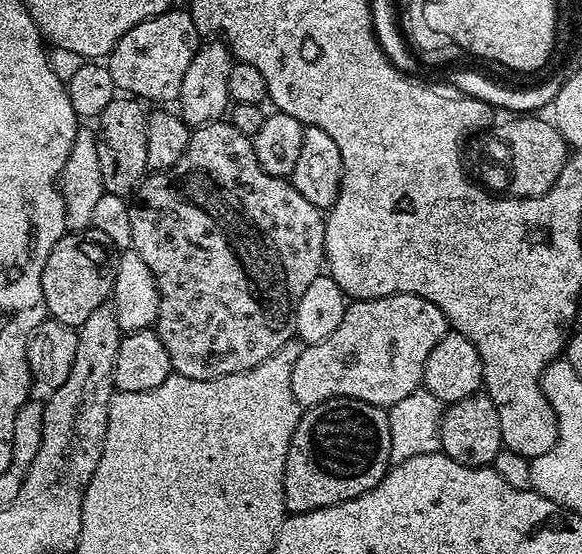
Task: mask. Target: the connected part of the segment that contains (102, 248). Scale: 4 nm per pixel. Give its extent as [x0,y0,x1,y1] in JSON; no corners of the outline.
[41,226,115,330]

